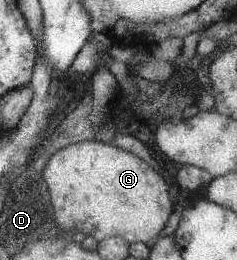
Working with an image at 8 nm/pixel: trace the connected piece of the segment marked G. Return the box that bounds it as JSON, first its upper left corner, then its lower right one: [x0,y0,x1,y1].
[43,140,173,244]

